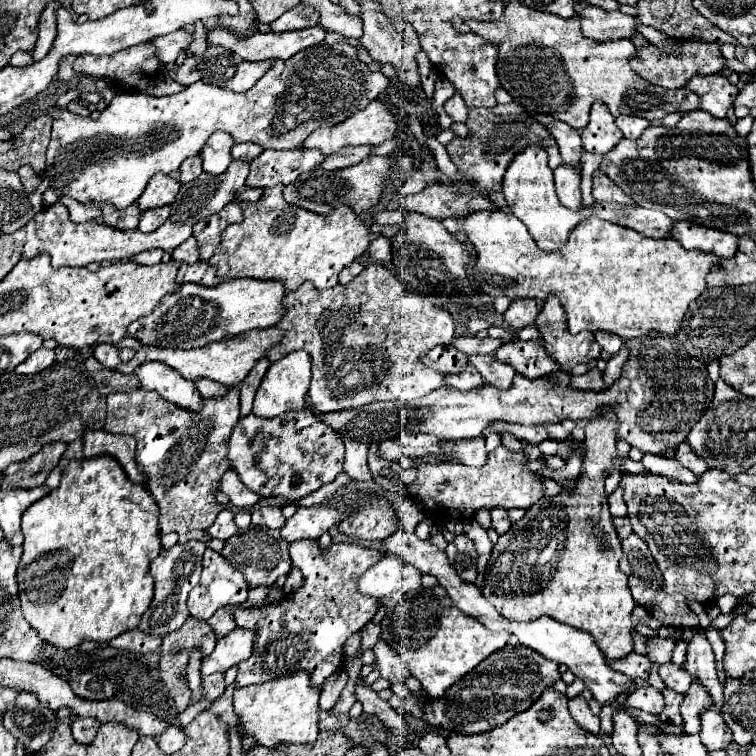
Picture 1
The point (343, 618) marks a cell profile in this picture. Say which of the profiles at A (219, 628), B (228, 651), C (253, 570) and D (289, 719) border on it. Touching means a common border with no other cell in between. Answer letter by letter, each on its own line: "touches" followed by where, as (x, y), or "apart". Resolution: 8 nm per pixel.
A: touches (233, 617)
B: touches (253, 642)
C: touches (290, 555)
D: touches (283, 676)

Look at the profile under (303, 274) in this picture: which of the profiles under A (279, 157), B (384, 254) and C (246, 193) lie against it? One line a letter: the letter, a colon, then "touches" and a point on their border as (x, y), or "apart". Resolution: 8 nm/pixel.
A: touches (274, 185)
B: touches (371, 242)
C: touches (254, 202)

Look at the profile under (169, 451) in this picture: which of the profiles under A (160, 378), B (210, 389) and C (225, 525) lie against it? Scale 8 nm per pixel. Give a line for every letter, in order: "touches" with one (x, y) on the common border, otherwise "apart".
A: touches (171, 402)
B: touches (217, 396)
C: touches (214, 521)

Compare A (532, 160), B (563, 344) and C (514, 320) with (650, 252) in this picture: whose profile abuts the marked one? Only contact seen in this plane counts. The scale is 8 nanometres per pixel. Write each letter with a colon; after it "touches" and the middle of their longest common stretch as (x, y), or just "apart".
A: touches (533, 238)
B: touches (566, 316)
C: touches (528, 298)

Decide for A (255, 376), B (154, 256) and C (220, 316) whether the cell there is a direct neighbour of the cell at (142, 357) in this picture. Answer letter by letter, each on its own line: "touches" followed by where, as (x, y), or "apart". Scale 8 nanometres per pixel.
A: touches (251, 369)
B: apart
C: touches (208, 343)

